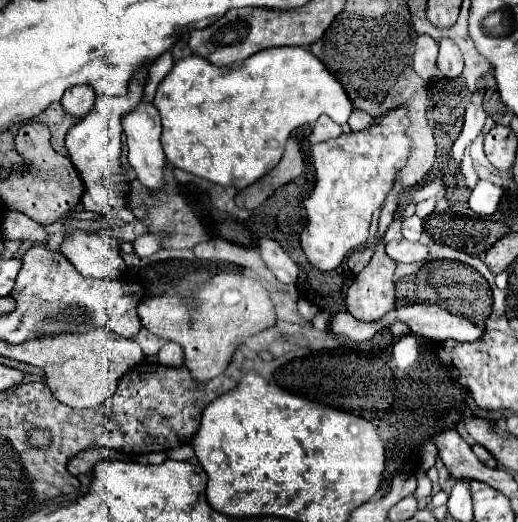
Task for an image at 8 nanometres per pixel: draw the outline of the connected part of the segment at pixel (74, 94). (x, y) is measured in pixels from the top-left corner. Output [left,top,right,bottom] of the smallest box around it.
[60,85,96,117]

